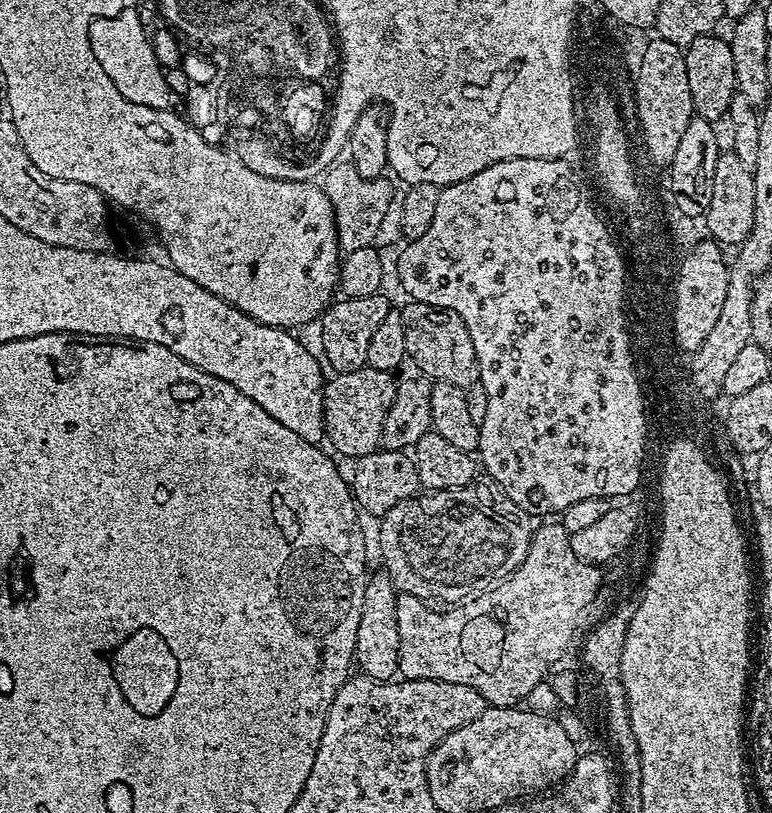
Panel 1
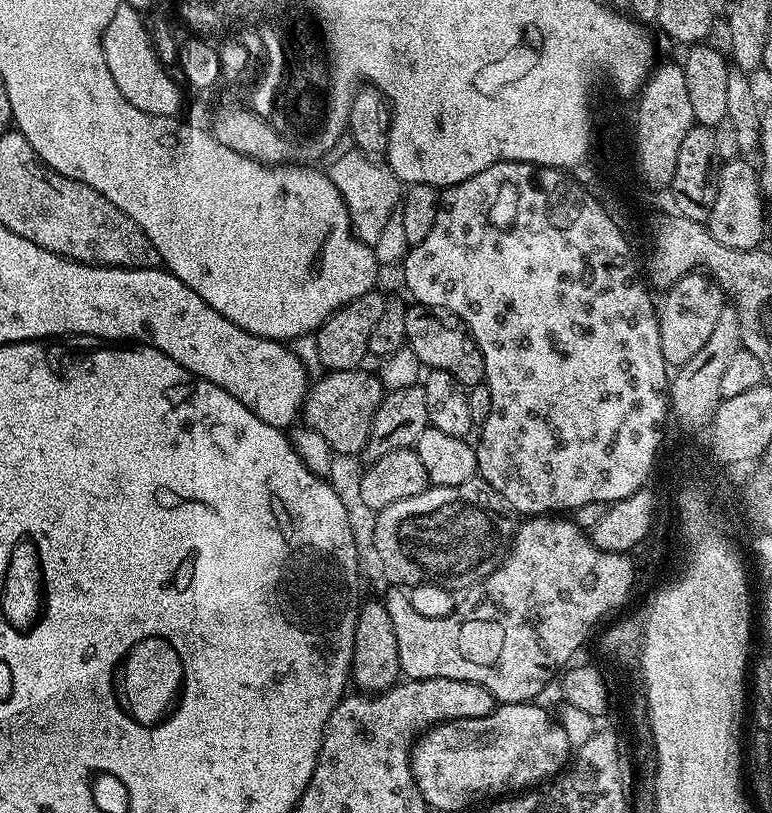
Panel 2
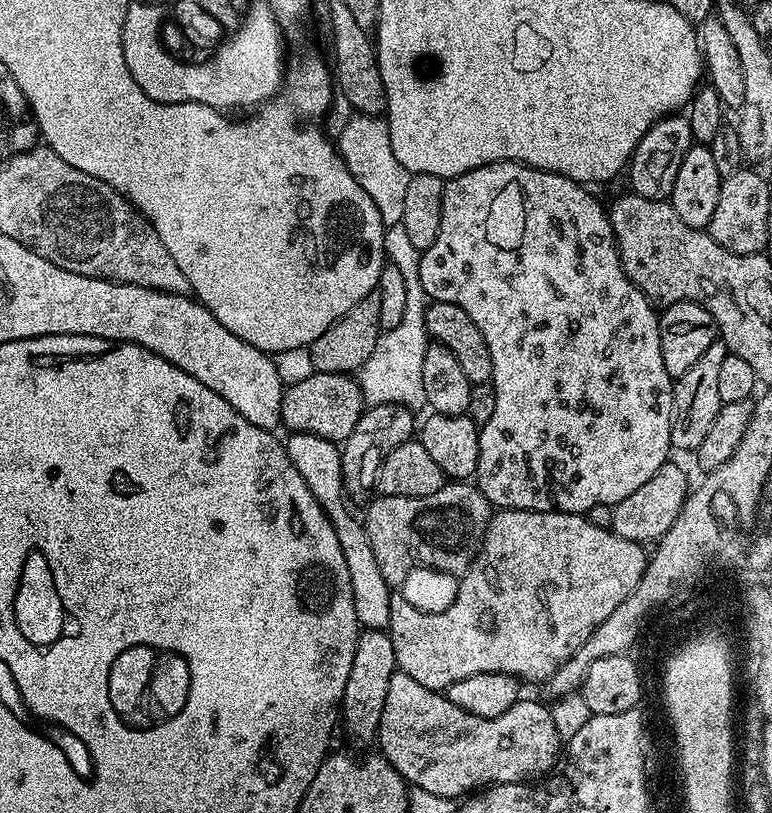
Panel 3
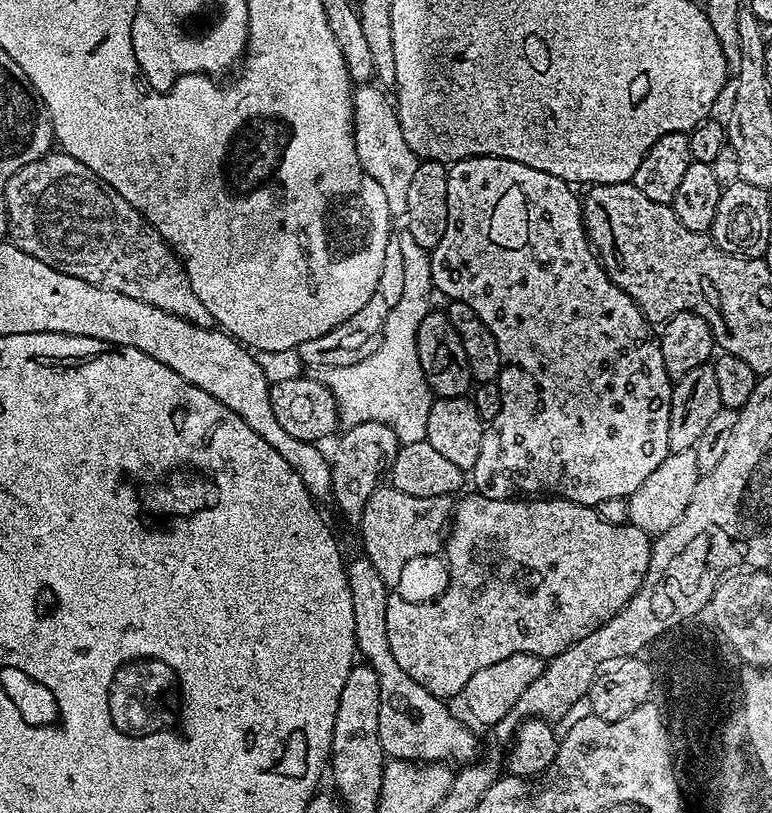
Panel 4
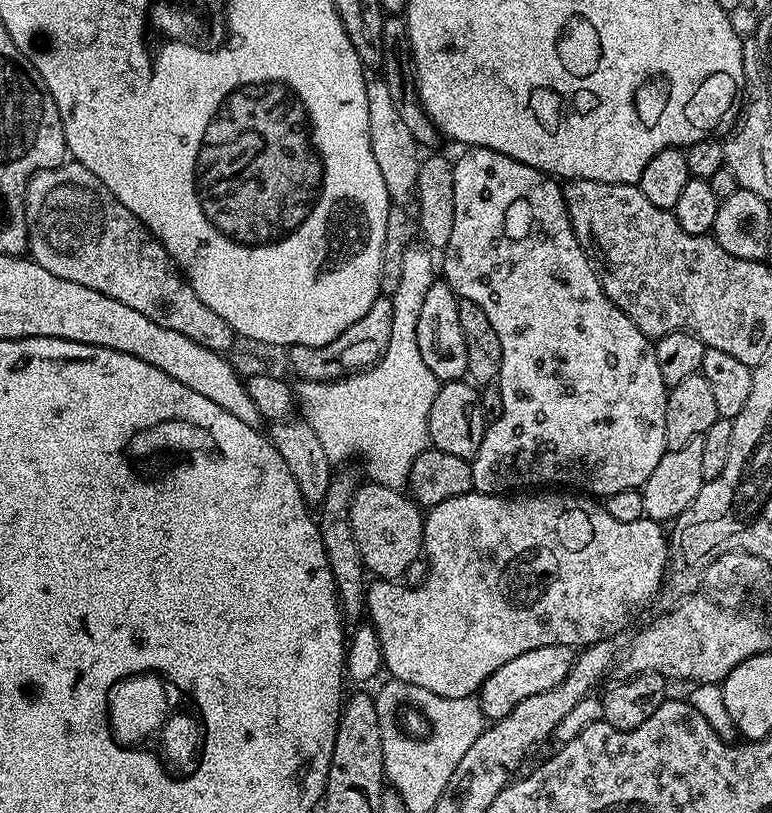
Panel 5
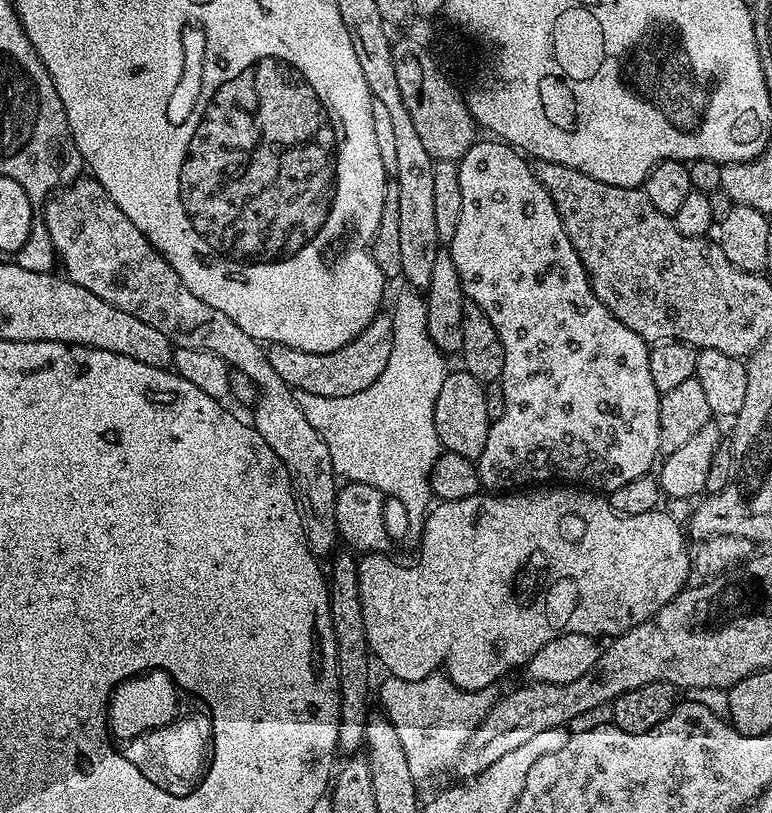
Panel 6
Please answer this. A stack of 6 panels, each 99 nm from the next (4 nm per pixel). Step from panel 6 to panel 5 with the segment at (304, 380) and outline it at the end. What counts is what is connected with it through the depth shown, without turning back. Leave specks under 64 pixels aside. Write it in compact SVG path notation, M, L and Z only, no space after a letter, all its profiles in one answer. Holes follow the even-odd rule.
M381 294L376 297L374 306L350 330L338 334L334 342L326 346L302 346L293 344L287 349L288 364L302 380L338 380L346 376L363 372L377 364L390 342L390 322L394 322L394 306L389 297Z

